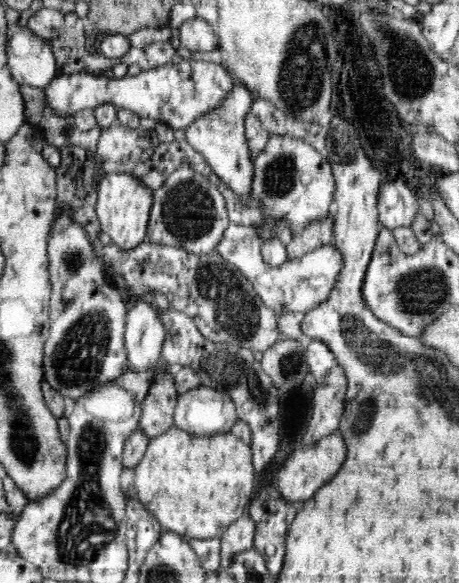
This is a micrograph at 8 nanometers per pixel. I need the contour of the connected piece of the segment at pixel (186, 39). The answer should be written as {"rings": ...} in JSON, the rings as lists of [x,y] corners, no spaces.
{"rings":[[[204,19],[187,20],[180,27],[180,43],[193,52],[213,52],[219,47],[219,37],[215,27]]]}

